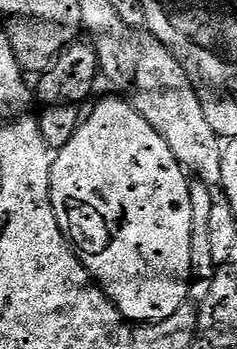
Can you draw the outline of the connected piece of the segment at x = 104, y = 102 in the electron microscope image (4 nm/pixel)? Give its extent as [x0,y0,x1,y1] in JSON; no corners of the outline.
[52,97,192,324]

